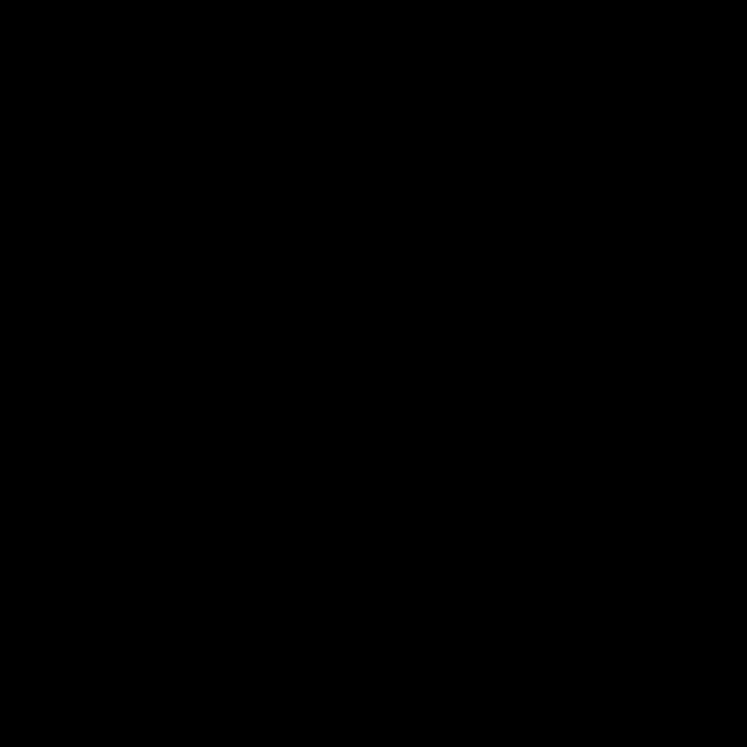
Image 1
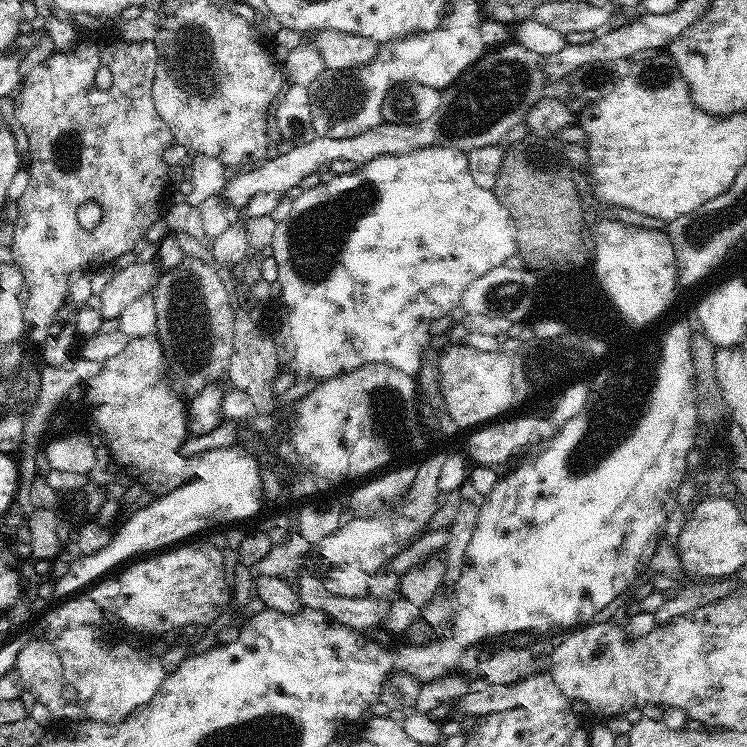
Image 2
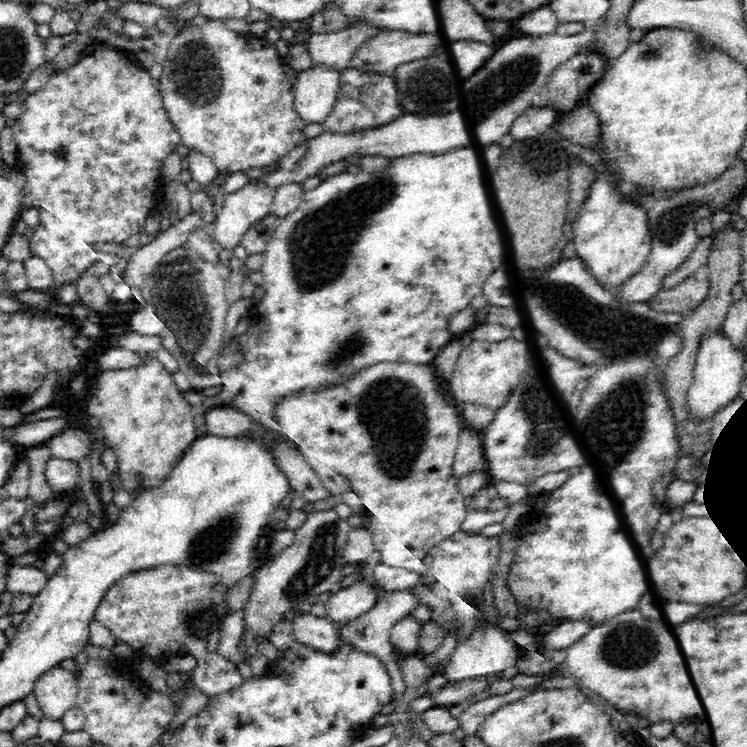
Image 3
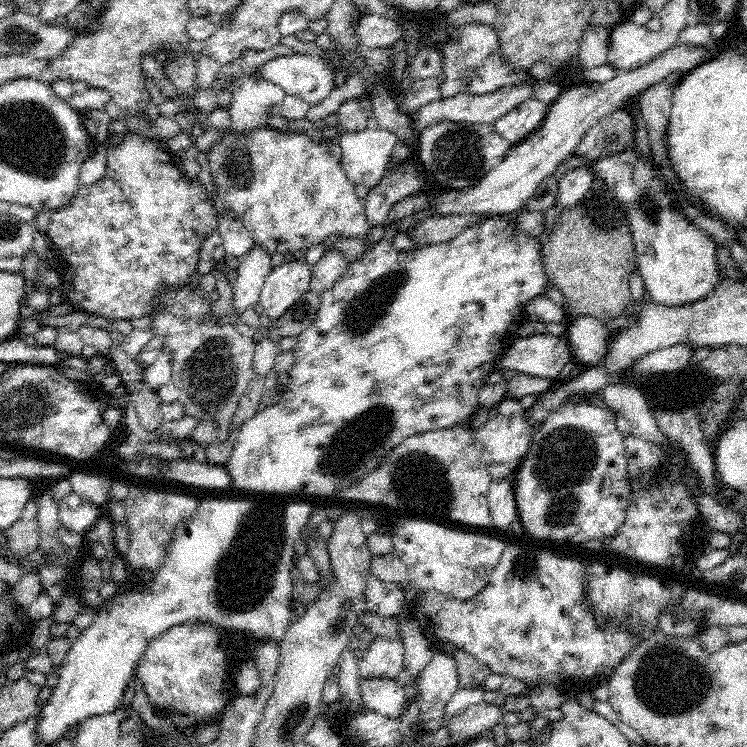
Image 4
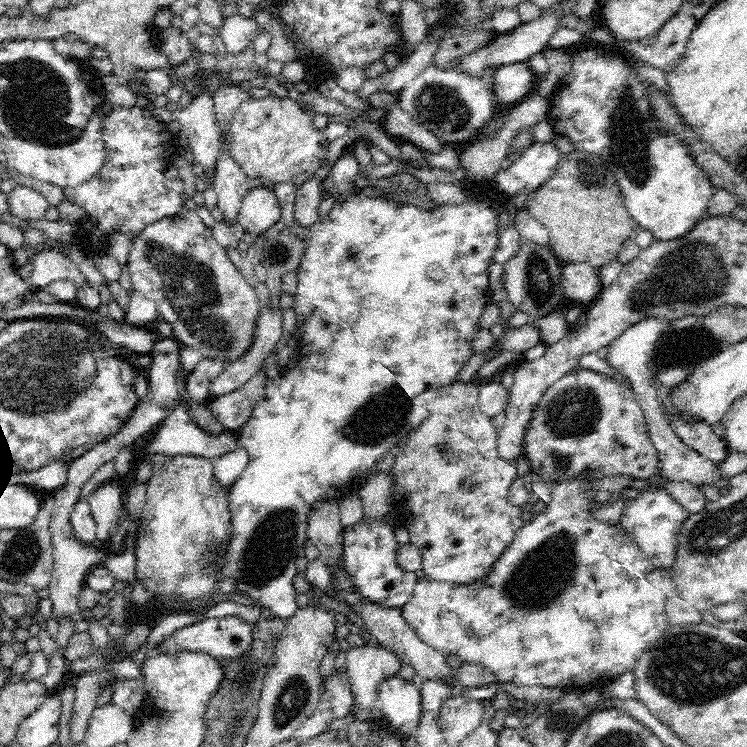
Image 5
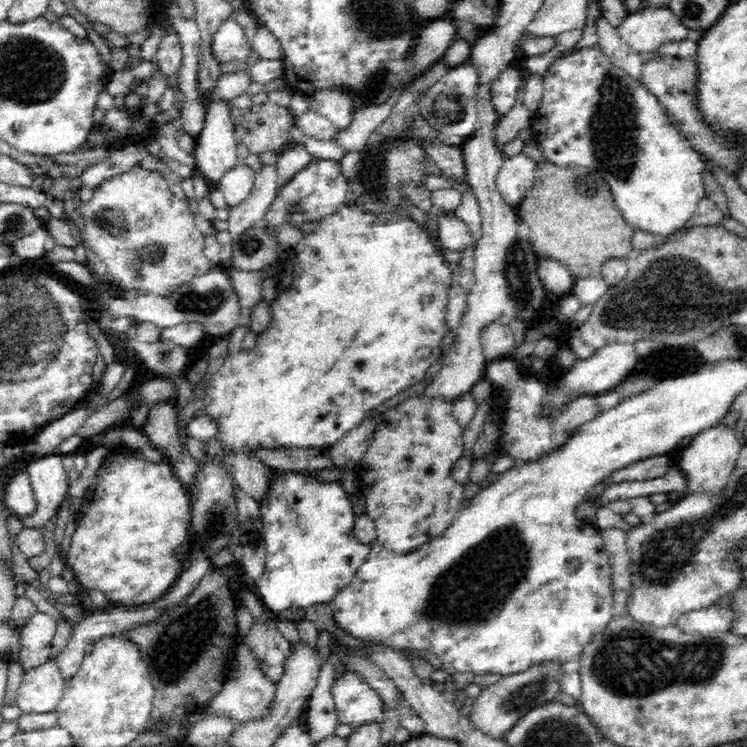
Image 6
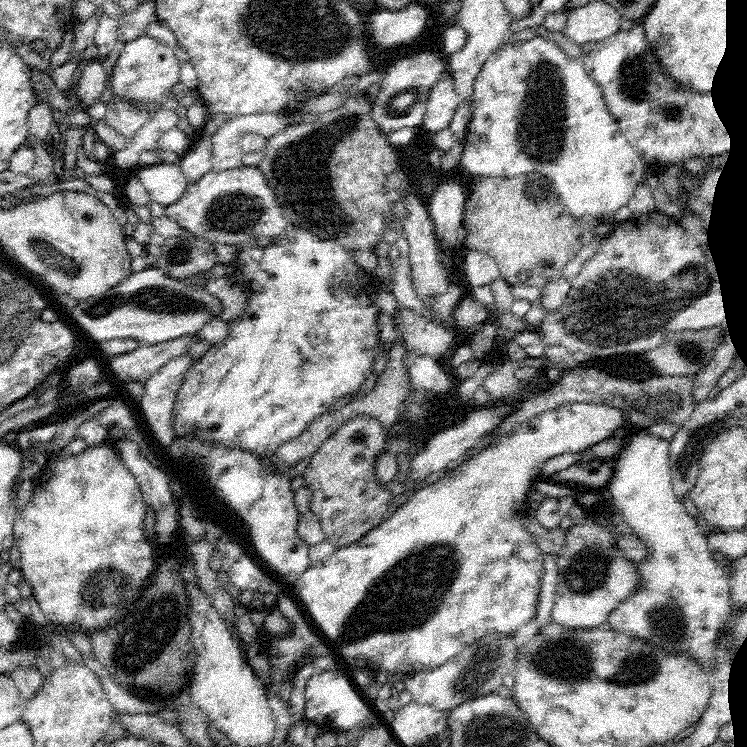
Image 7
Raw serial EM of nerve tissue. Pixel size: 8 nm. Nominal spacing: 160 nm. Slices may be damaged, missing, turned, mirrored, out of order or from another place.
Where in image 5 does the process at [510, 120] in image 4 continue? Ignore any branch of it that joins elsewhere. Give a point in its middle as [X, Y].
[511, 83]

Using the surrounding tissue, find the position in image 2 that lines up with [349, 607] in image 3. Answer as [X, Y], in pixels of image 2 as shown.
[332, 598]

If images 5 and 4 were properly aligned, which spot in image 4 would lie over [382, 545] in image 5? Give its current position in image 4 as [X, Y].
[372, 551]

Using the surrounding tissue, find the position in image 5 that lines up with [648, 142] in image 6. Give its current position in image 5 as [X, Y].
[661, 134]

